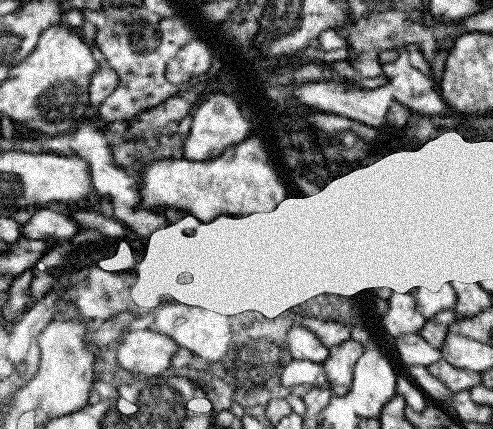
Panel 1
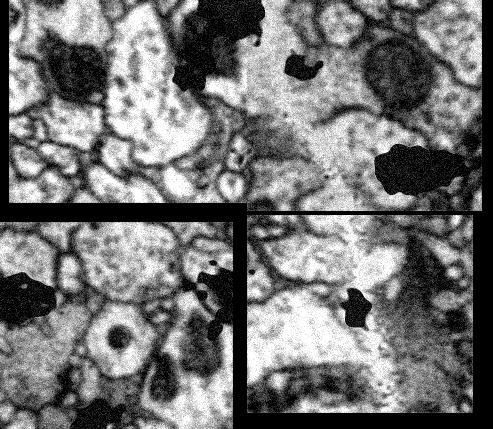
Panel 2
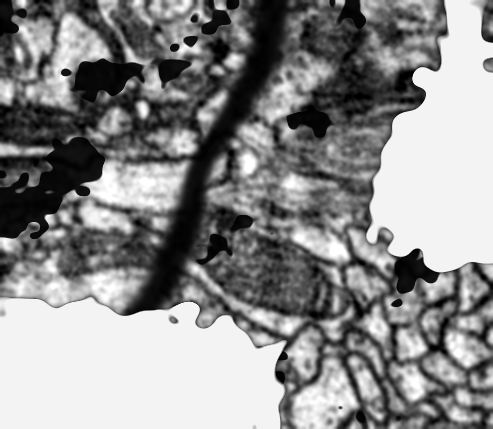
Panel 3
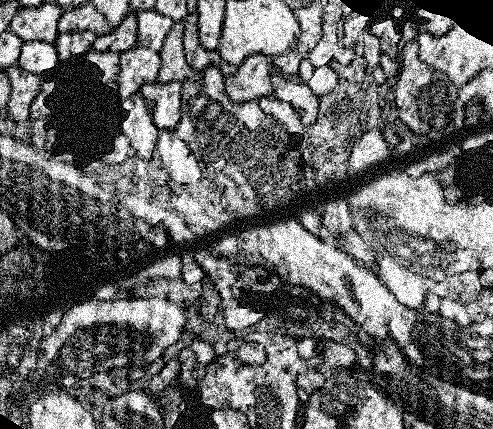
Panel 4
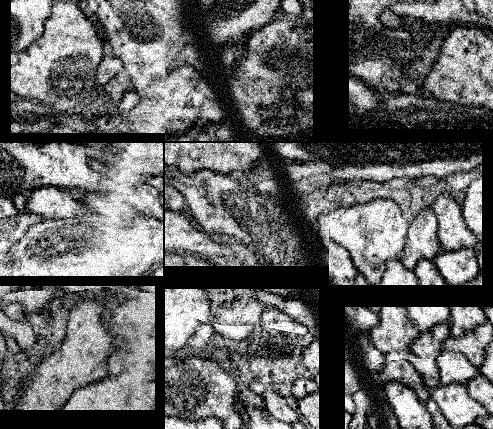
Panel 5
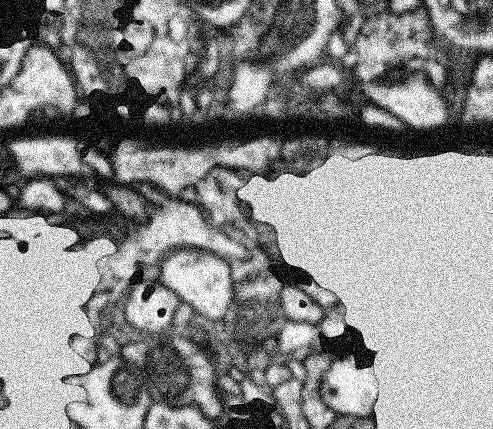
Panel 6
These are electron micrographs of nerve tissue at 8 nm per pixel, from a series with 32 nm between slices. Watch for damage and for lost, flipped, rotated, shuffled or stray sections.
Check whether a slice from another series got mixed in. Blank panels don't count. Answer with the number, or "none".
2

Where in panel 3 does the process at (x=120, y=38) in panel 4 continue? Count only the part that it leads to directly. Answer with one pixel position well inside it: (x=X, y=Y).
(x=435, y=319)

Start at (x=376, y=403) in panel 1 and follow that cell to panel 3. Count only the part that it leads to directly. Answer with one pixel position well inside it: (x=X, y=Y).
(x=320, y=408)

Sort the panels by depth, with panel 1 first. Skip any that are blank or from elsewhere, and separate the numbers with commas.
1, 6, 5, 4, 3

